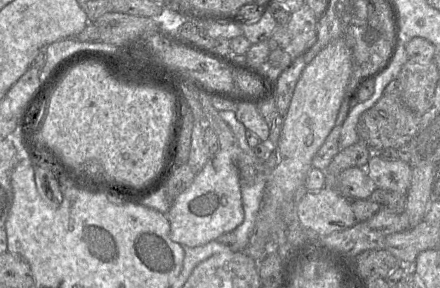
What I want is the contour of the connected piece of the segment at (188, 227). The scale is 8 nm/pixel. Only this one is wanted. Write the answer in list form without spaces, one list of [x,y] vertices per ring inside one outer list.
[[[220,148],[192,184],[170,205],[167,212],[170,239],[190,248],[205,245],[220,235],[235,230],[244,219],[239,172],[228,152]]]

